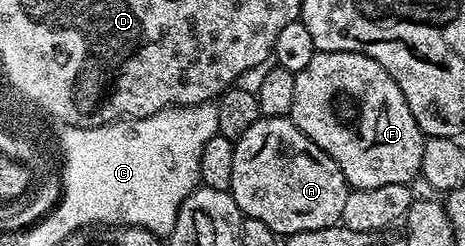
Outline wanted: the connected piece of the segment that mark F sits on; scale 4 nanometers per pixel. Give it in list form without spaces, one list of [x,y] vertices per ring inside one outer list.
[[[317,52],[312,59],[309,60],[303,71],[295,74],[295,87],[293,88],[293,108],[289,115],[295,127],[300,130],[310,142],[317,144],[317,148],[321,148],[324,152],[334,160],[337,168],[341,168],[341,172],[345,176],[348,187],[351,188],[381,188],[381,184],[401,184],[402,182],[410,183],[411,177],[419,174],[419,165],[421,164],[421,152],[423,151],[423,143],[425,135],[419,129],[417,120],[413,120],[413,112],[409,112],[409,104],[405,104],[405,96],[401,92],[401,88],[397,88],[397,84],[393,80],[393,76],[389,76],[389,72],[385,72],[385,68],[381,68],[381,64],[377,64],[377,60],[373,60],[364,54],[357,52]]]

